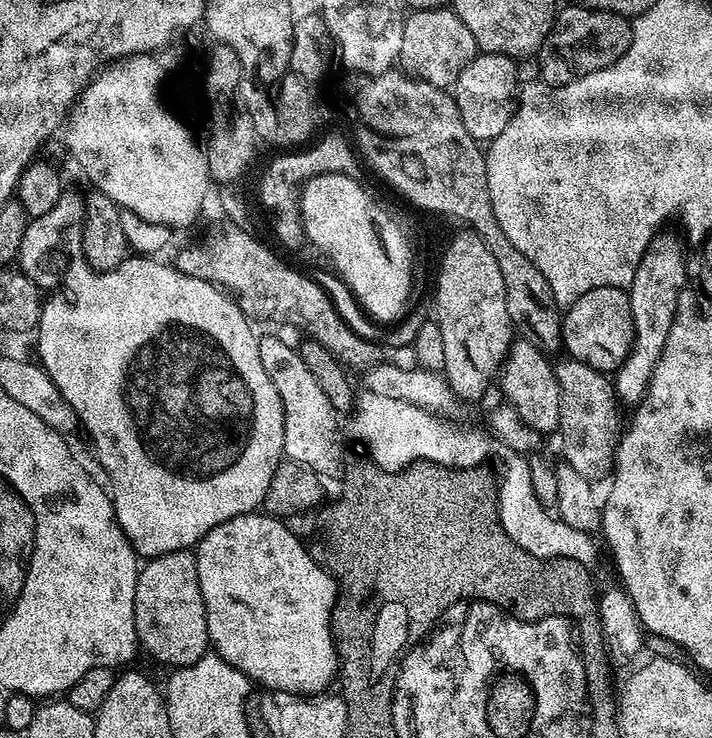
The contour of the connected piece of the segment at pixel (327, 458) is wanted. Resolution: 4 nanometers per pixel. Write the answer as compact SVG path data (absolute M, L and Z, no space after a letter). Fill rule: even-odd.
M274 334L261 335L259 341L262 367L266 369L266 374L270 374L270 382L274 382L274 390L278 390L278 398L282 402L284 456L304 468L309 468L311 472L315 472L321 478L336 475L336 477L339 477L345 467L344 436L340 433L341 417L338 415L335 406L330 402L330 398L326 398L326 393L322 390L322 386L318 386L318 381L314 379L314 374L310 374L310 369L306 367L306 362L302 362L299 351L293 345L282 342L282 338L278 338Z

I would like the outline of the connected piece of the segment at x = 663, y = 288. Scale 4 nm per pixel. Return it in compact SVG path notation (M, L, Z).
M658 234L652 240L652 245L638 262L632 283L626 289L633 316L633 340L628 357L614 372L614 387L617 397L629 406L635 406L644 399L644 391L648 389L654 366L666 346L666 338L674 322L680 291L690 280L690 268L684 265L683 246L674 237L664 235Z

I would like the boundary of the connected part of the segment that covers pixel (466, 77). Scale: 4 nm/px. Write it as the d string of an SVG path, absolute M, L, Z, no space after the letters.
M481 51L458 74L450 92L454 97L458 114L463 126L469 134L479 142L490 142L506 130L510 118L516 113L518 89L521 87L520 72L517 61L511 56L503 56L497 52Z

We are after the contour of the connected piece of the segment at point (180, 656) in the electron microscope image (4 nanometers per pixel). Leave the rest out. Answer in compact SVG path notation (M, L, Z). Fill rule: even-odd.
M183 548L170 554L153 556L148 564L136 573L136 589L132 595L132 618L134 636L160 664L169 664L169 669L185 668L202 658L210 648L206 626L206 606L202 602L202 586L198 586L195 551Z

